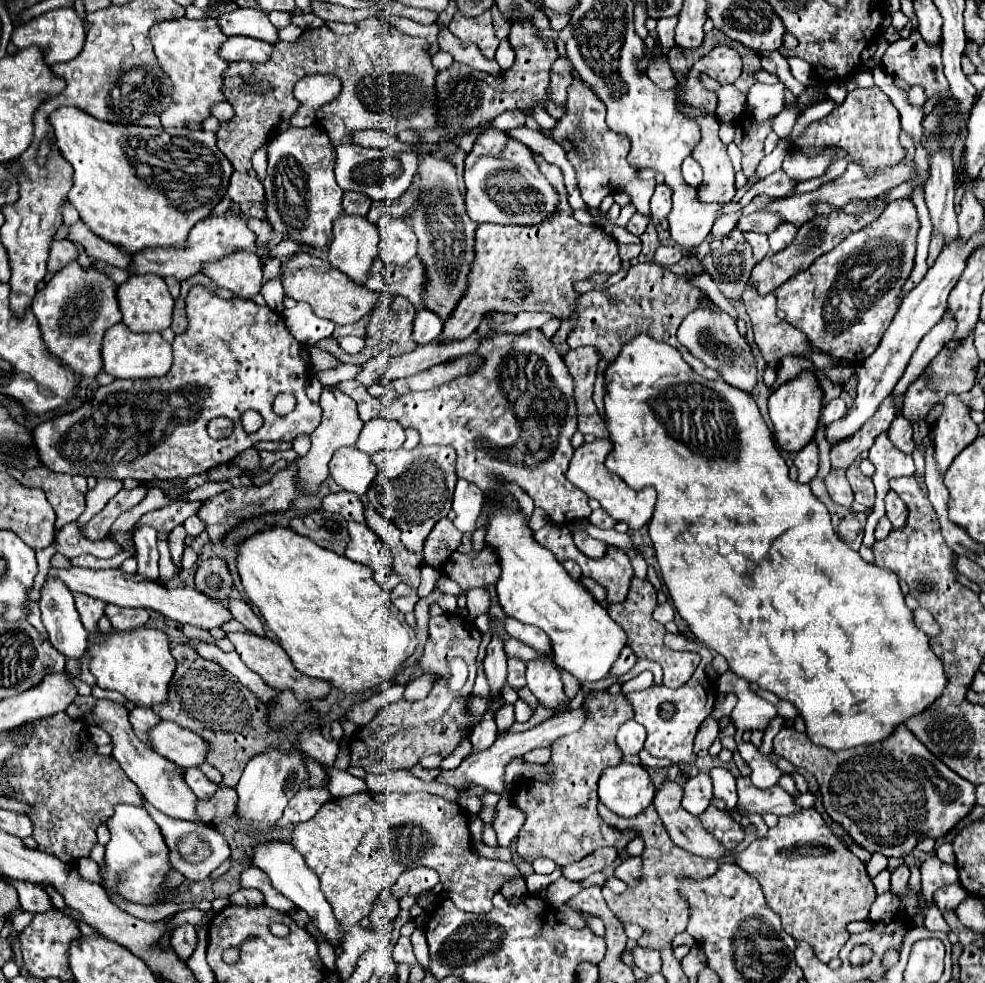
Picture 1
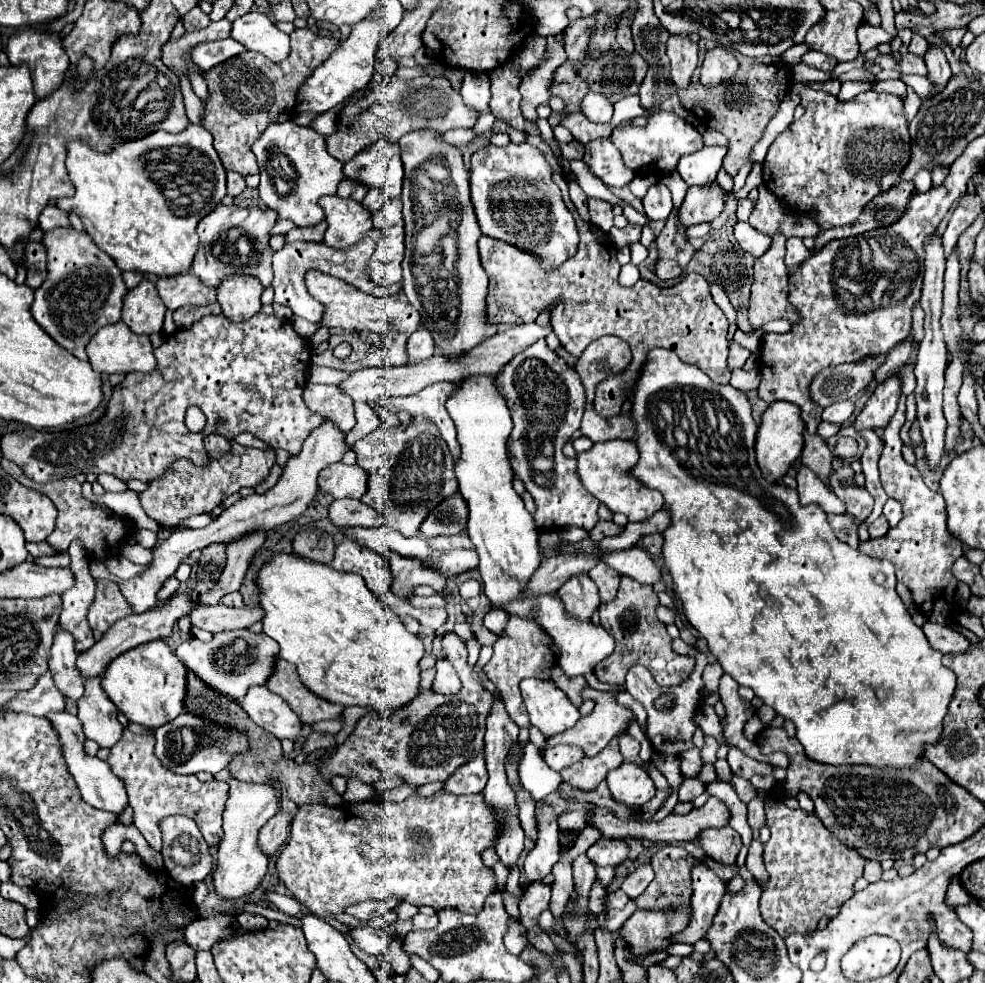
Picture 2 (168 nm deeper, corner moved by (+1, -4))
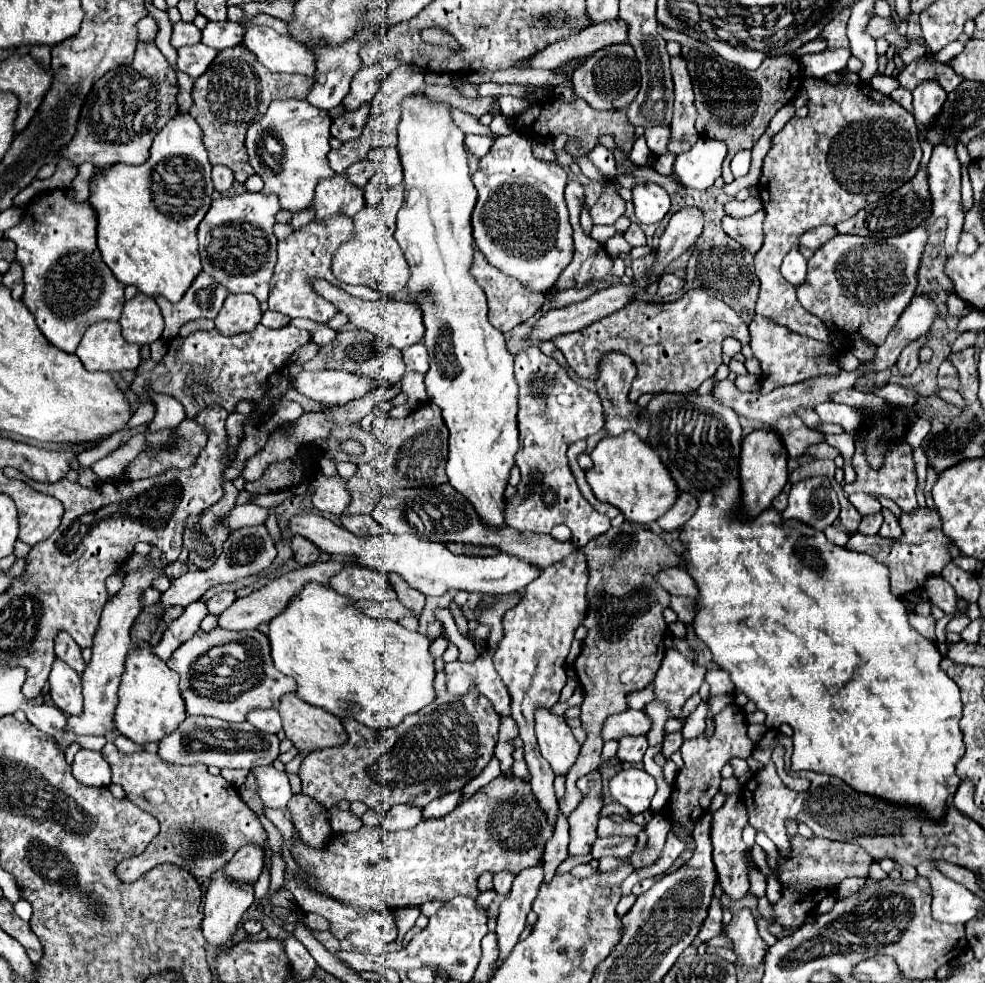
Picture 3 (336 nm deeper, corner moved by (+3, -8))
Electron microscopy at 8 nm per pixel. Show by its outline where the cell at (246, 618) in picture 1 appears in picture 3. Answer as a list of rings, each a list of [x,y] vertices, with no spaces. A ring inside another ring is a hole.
[[[223,591],[223,593],[217,593],[217,595],[209,597],[209,599],[205,601],[205,605],[207,605],[209,613],[219,615],[219,613],[223,613],[223,609],[227,609],[235,599],[237,599],[237,597],[235,597],[233,591]]]

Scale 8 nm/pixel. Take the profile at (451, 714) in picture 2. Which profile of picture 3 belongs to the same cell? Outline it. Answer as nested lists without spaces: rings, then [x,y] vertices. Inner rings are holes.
[[[445,681],[441,685],[435,685],[435,691],[437,691],[437,699],[431,705],[427,705],[415,715],[409,715],[395,729],[375,731],[359,725],[357,721],[343,719],[343,727],[349,733],[349,741],[343,747],[315,751],[301,761],[299,767],[299,777],[303,787],[301,791],[313,797],[315,801],[319,801],[327,811],[331,811],[339,801],[345,799],[349,803],[353,801],[365,803],[369,811],[375,811],[381,817],[385,817],[391,811],[391,807],[399,803],[425,807],[427,803],[431,803],[441,795],[461,791],[493,759],[497,733],[499,733],[499,715],[495,713],[491,703],[475,691],[467,693],[465,697],[453,695],[445,689]]]

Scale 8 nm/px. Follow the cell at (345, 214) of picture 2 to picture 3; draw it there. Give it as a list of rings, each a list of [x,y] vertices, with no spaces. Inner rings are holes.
[[[345,173],[327,177],[315,187],[313,207],[317,211],[317,219],[325,219],[337,213],[353,217],[365,207],[363,189],[355,189],[355,185],[347,181]]]

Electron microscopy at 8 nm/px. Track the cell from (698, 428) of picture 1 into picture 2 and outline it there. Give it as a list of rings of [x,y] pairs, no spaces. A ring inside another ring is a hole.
[[[651,349],[651,351],[647,353],[645,363],[641,365],[641,371],[639,371],[635,383],[627,389],[625,401],[631,405],[631,417],[633,417],[633,423],[635,423],[635,429],[637,429],[637,437],[635,437],[633,441],[635,441],[637,449],[639,449],[639,461],[637,461],[637,465],[631,469],[631,477],[635,477],[637,481],[641,481],[641,483],[643,483],[645,487],[649,487],[649,489],[657,489],[657,491],[663,495],[663,499],[665,499],[665,509],[667,509],[669,515],[671,515],[671,525],[669,525],[669,529],[665,529],[665,533],[663,533],[663,547],[661,547],[661,553],[663,553],[665,567],[667,567],[667,571],[669,571],[669,575],[671,575],[671,579],[673,579],[673,593],[675,593],[675,597],[683,603],[683,613],[685,613],[687,621],[707,639],[709,651],[717,657],[717,661],[721,663],[723,671],[729,673],[739,685],[751,687],[751,689],[755,691],[755,695],[757,695],[765,705],[773,707],[781,717],[785,717],[785,719],[789,719],[789,721],[795,723],[795,727],[797,727],[797,739],[799,739],[801,745],[805,747],[805,753],[807,753],[809,759],[815,759],[815,761],[819,761],[819,763],[831,763],[831,765],[843,765],[843,763],[869,763],[869,765],[877,765],[877,767],[911,767],[911,765],[915,763],[915,759],[923,753],[923,745],[925,745],[925,743],[935,743],[935,741],[939,739],[939,735],[941,735],[943,717],[947,715],[947,705],[949,705],[949,701],[951,701],[951,697],[953,697],[953,691],[955,691],[955,673],[949,671],[947,667],[943,667],[943,663],[941,663],[943,653],[931,649],[931,645],[927,643],[925,633],[921,631],[921,627],[917,627],[917,625],[913,623],[911,615],[907,613],[907,609],[905,609],[901,597],[899,597],[897,591],[895,591],[897,579],[895,579],[895,569],[893,569],[893,565],[891,565],[889,561],[885,561],[885,559],[879,561],[879,559],[867,557],[867,555],[863,555],[859,549],[851,549],[847,543],[843,543],[843,541],[839,541],[839,539],[835,537],[835,533],[831,531],[831,527],[829,527],[829,523],[827,523],[827,515],[825,515],[825,511],[823,511],[819,505],[801,505],[795,489],[785,487],[785,483],[781,483],[781,481],[769,483],[769,481],[763,479],[761,469],[759,469],[757,459],[755,459],[757,423],[753,421],[751,403],[749,403],[749,399],[747,399],[747,395],[745,395],[743,391],[737,391],[737,389],[733,389],[731,385],[717,385],[717,383],[713,383],[699,367],[689,365],[689,363],[683,363],[673,351],[667,351],[667,349]],[[877,573],[883,573],[883,575],[885,575],[885,583],[883,583],[883,585],[875,583],[873,577],[875,577]]]

